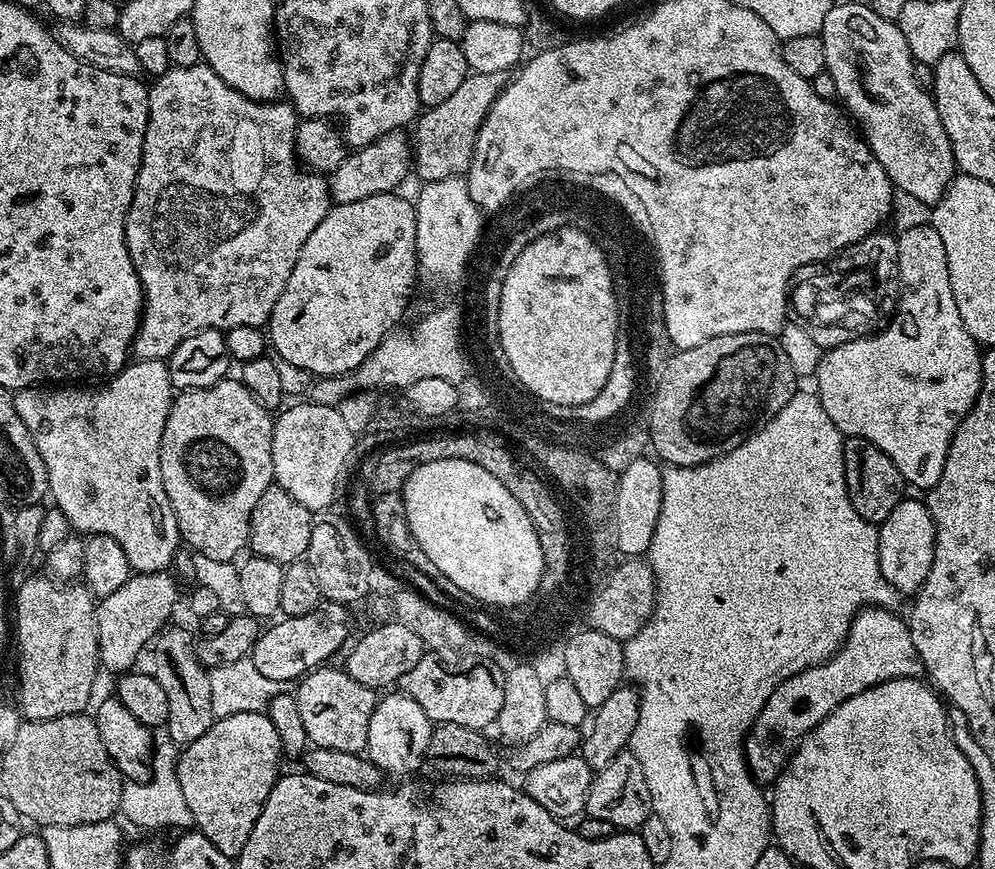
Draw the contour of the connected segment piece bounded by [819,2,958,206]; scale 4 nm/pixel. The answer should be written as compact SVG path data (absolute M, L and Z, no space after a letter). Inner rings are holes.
M836 2L826 14L826 22L819 35L826 46L826 70L834 74L834 86L838 86L839 103L858 125L874 158L882 162L882 170L886 170L892 180L893 189L900 191L901 188L910 199L917 200L920 204L937 204L950 186L953 176L957 175L956 159L950 138L946 138L946 126L942 126L942 118L938 118L936 101L933 100L931 91L925 85L923 88L916 77L918 68L899 23L882 18L867 3Z

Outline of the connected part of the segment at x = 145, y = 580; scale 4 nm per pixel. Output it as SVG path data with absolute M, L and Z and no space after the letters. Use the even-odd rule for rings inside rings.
M167 571L142 572L128 577L114 594L96 604L96 627L100 638L100 667L106 673L123 674L133 667L144 647L151 645L169 623L180 588Z

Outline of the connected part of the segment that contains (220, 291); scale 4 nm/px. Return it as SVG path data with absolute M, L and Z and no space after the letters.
M206 63L194 66L171 66L162 75L155 77L148 88L148 125L144 149L140 159L140 169L136 175L136 192L132 195L130 210L126 218L126 246L134 262L134 270L144 288L144 310L140 318L140 329L132 341L131 355L136 360L167 361L170 354L190 334L198 334L207 328L227 330L234 326L254 326L264 328L270 314L286 286L290 282L290 270L306 246L306 238L314 234L318 222L326 218L329 208L333 207L332 190L329 181L323 175L305 170L296 155L295 132L298 123L296 109L291 103L257 102L248 100L238 90L231 88Z

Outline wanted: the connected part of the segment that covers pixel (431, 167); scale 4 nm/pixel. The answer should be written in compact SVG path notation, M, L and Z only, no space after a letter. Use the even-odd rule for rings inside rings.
M472 72L466 78L466 82L462 82L462 86L458 86L457 92L451 98L446 98L446 102L427 109L415 121L414 172L415 175L417 172L421 176L421 181L441 180L442 178L454 178L455 176L463 177L467 173L470 162L474 158L474 146L478 138L478 130L482 126L490 106L494 106L494 102L500 97L500 91L508 85L509 79L510 76L507 72L499 72L498 74Z

